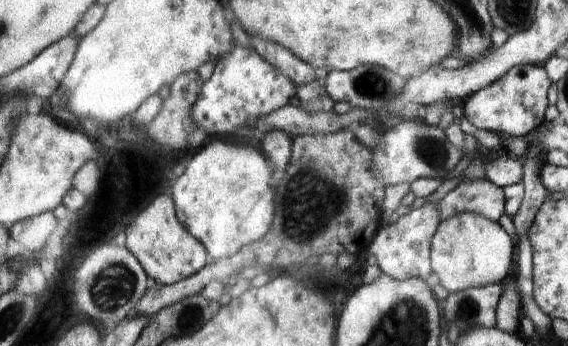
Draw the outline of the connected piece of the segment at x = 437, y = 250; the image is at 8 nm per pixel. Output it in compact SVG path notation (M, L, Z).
M462 212L443 219L430 246L432 279L450 293L505 281L515 267L514 242L498 222L477 213Z

